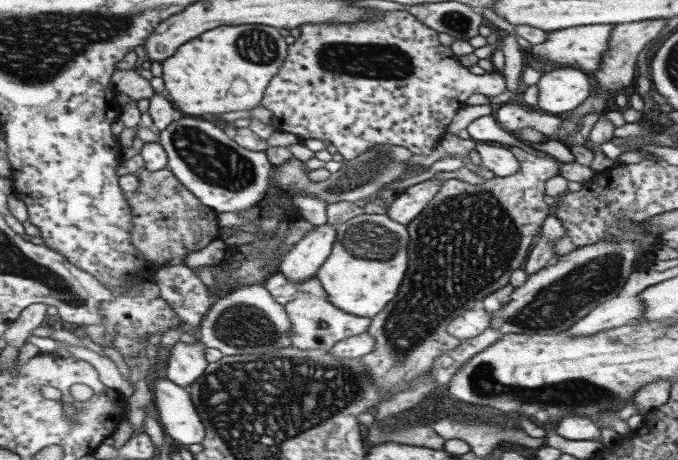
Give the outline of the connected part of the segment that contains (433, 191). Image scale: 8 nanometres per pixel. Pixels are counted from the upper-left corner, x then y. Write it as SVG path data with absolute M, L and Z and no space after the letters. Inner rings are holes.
M430 178L405 189L387 208L387 216L393 222L398 222L407 228L408 224L424 211L424 208L440 191L443 182L438 183L436 180L440 180L440 178Z

